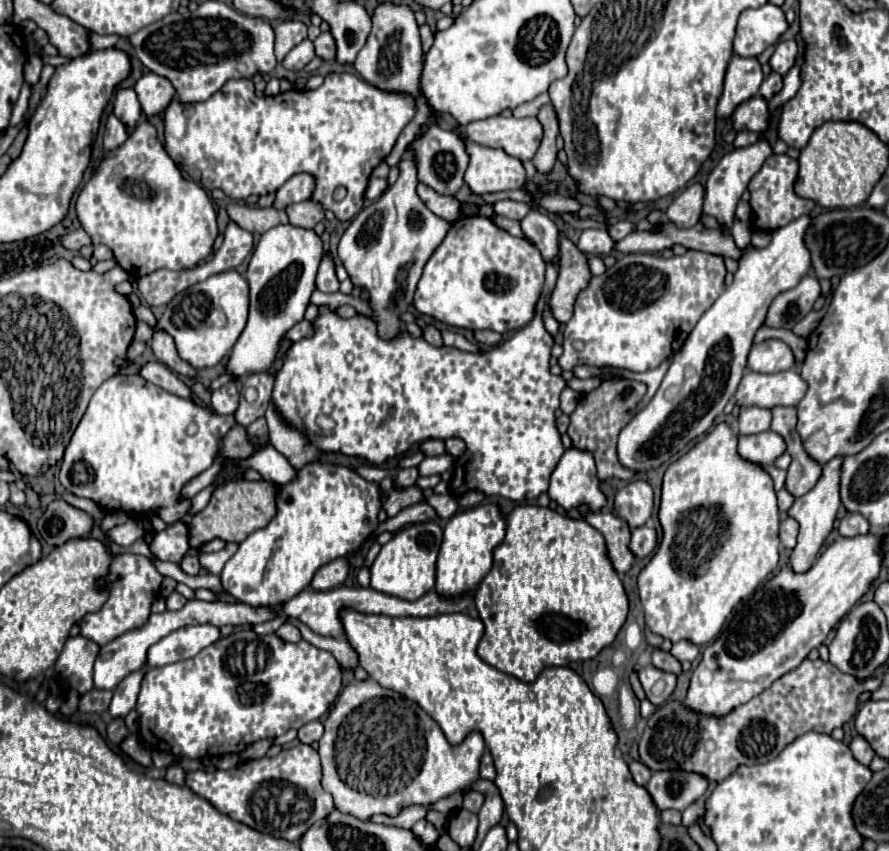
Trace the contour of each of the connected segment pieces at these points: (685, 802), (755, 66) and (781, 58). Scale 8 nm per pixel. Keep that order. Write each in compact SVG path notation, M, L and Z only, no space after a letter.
M658 771L646 785L658 809L684 811L704 795L708 781L696 773L686 771Z
M734 55L728 63L728 75L724 75L724 91L718 99L716 115L724 119L740 103L758 95L762 79L764 75L762 75L762 67L758 59L744 59Z
M794 39L792 41L780 41L776 45L776 51L774 51L772 59L770 59L770 67L776 73L786 75L790 71L790 67L794 65L796 57L798 57L798 45L796 45L796 41Z

